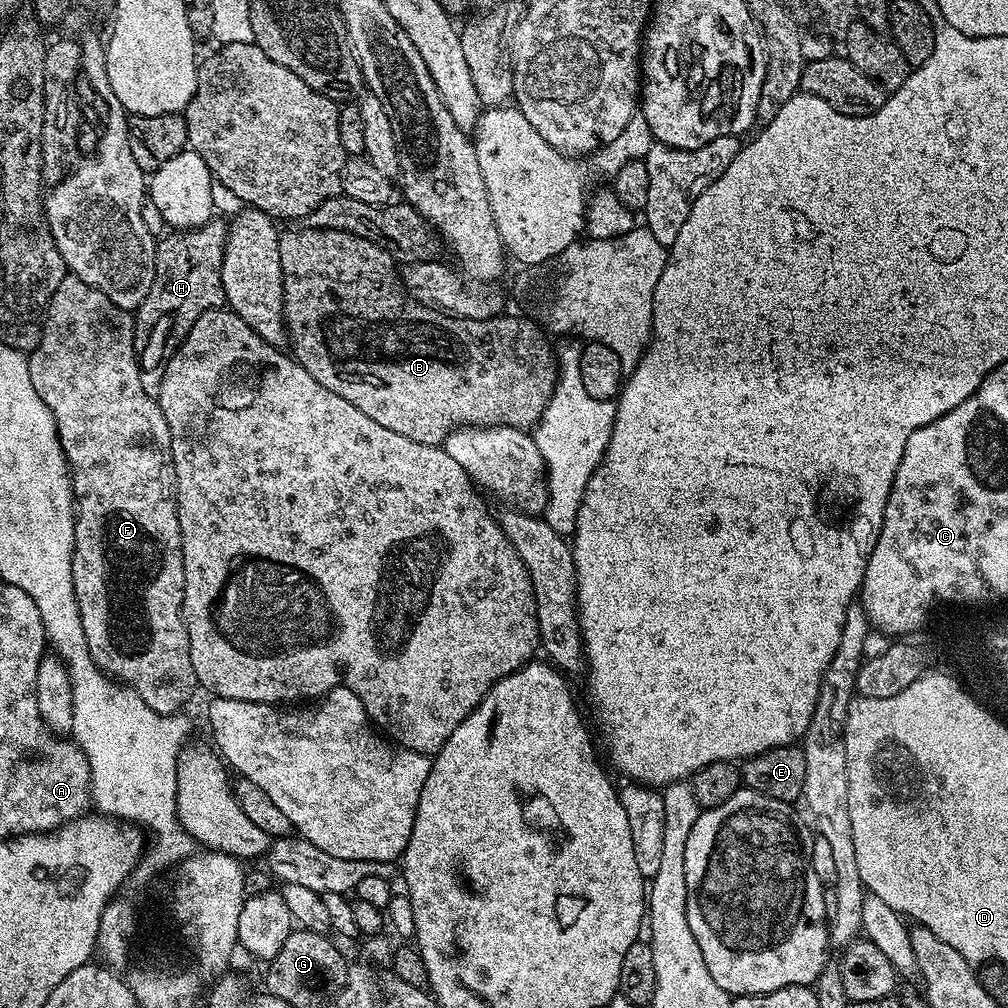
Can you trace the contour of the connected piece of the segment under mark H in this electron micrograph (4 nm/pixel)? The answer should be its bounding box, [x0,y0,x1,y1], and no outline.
[134,218,228,397]

